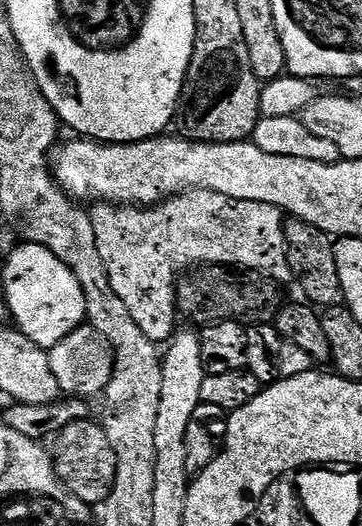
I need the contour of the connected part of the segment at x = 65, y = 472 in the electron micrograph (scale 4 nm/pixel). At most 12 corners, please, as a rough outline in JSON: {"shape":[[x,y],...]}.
{"shape":[[97,421],[56,435],[67,492],[98,508],[116,484],[116,452]]}

